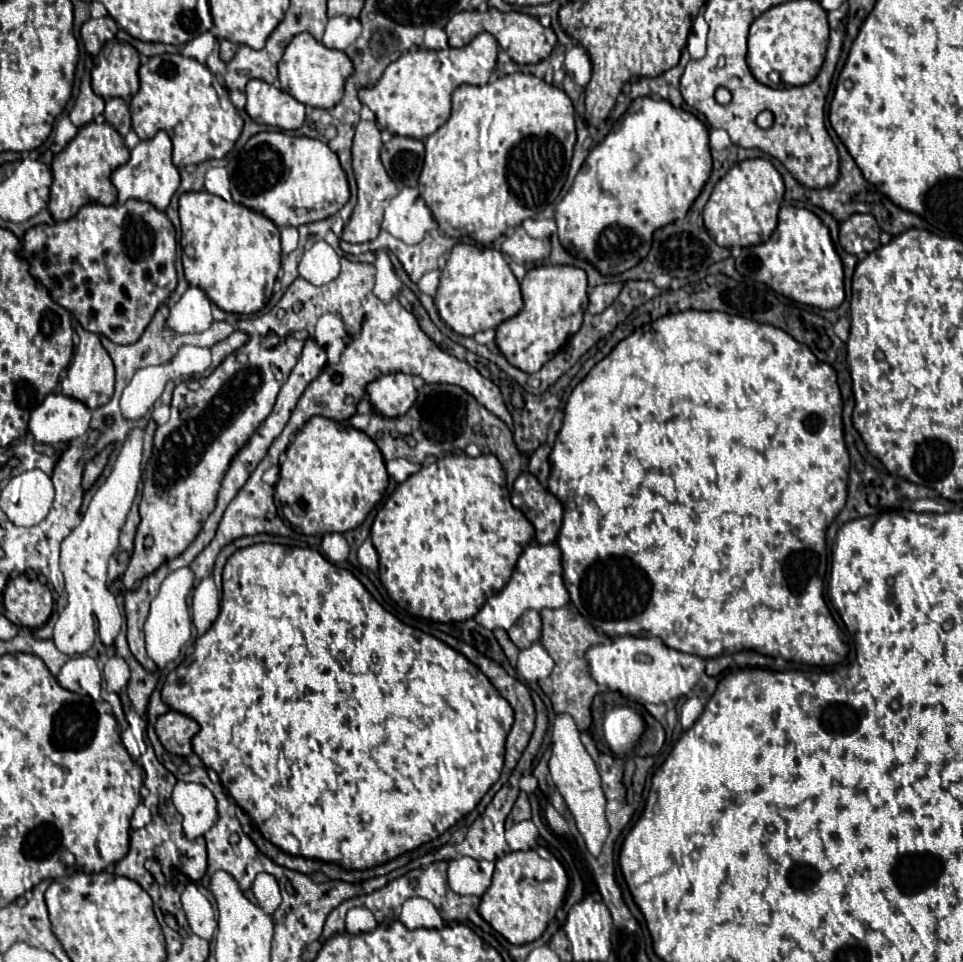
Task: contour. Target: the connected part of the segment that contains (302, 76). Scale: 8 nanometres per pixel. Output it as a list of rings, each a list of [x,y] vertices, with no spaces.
[[[299,33],[285,47],[285,57],[281,57],[279,61],[279,87],[285,93],[293,95],[303,105],[329,109],[335,103],[339,103],[343,95],[343,85],[351,75],[351,71],[353,71],[353,63],[343,51],[325,47],[309,33]]]

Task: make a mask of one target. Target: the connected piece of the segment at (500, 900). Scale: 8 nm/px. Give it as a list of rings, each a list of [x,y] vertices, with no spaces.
[[[544,847],[513,851],[495,863],[493,883],[481,897],[479,915],[509,943],[523,945],[539,939],[548,923],[562,907],[569,878],[561,863]]]

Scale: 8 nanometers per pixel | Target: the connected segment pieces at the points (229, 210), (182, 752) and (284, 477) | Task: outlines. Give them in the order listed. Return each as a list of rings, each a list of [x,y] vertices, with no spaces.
[[[191,191],[181,195],[181,245],[195,249],[195,259],[185,261],[185,277],[189,285],[199,287],[207,297],[227,313],[257,313],[271,295],[277,273],[281,269],[279,227],[265,215],[251,211],[239,203],[229,203],[207,191]]]
[[[167,711],[163,715],[157,717],[157,723],[155,723],[155,733],[159,737],[159,741],[163,743],[163,747],[173,753],[173,755],[179,755],[179,757],[187,757],[193,753],[191,749],[191,737],[199,731],[199,725],[179,713],[179,711]]]
[[[311,417],[303,429],[297,433],[295,441],[287,447],[287,459],[281,463],[279,481],[275,483],[275,505],[281,515],[289,521],[291,529],[303,535],[325,535],[325,533],[345,533],[357,529],[367,513],[379,503],[389,483],[385,471],[383,455],[379,447],[359,429],[337,423],[325,417]]]

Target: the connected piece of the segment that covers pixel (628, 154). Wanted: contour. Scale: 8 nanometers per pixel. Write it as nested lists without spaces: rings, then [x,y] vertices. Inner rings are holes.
[[[635,99],[619,125],[589,153],[573,181],[573,187],[557,205],[555,221],[561,245],[567,249],[581,249],[583,255],[605,275],[617,275],[635,267],[649,253],[653,231],[687,215],[691,203],[709,179],[711,167],[709,131],[693,113],[671,107],[671,103],[663,103],[663,99]]]

